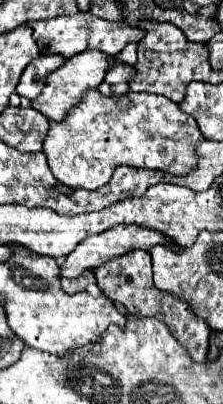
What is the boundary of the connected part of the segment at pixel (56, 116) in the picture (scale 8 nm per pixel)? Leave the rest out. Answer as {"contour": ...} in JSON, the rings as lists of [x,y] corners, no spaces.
{"contour":[[[129,43],[119,55],[115,57],[109,57],[109,55],[103,55],[101,51],[83,51],[71,59],[65,61],[63,67],[59,67],[59,71],[53,71],[49,77],[47,77],[47,83],[41,91],[39,97],[35,97],[31,101],[31,107],[41,111],[47,119],[51,121],[63,121],[67,117],[67,111],[71,107],[75,107],[75,103],[79,103],[79,99],[83,99],[85,91],[87,89],[97,89],[99,83],[103,83],[103,75],[107,73],[107,67],[113,63],[113,61],[119,61],[119,63],[129,63],[131,67],[137,63],[137,43]]]}

